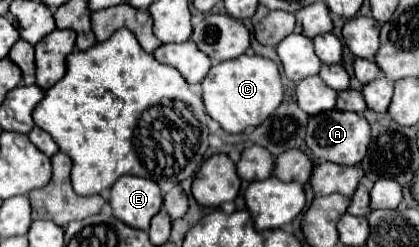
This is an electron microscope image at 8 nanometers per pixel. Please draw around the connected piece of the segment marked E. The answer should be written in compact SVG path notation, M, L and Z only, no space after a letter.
M121 175L111 187L109 205L119 221L147 231L151 217L161 209L161 191L151 179Z

